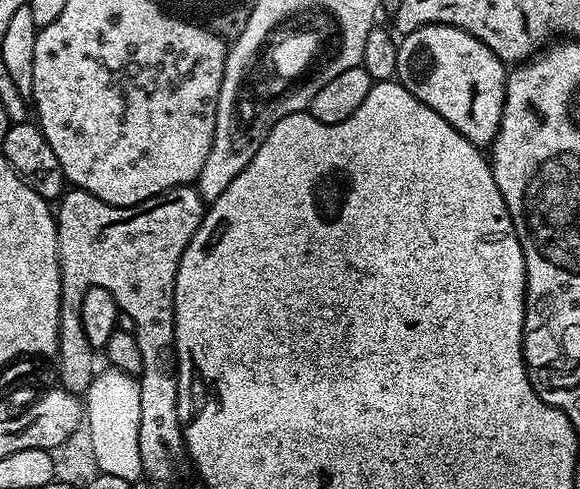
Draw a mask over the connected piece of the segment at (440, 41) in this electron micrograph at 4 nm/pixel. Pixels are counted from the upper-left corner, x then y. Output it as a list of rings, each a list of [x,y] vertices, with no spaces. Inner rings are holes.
[[[433,23],[401,36],[396,57],[397,82],[421,103],[436,109],[479,149],[494,142],[504,113],[507,64],[462,27]]]

